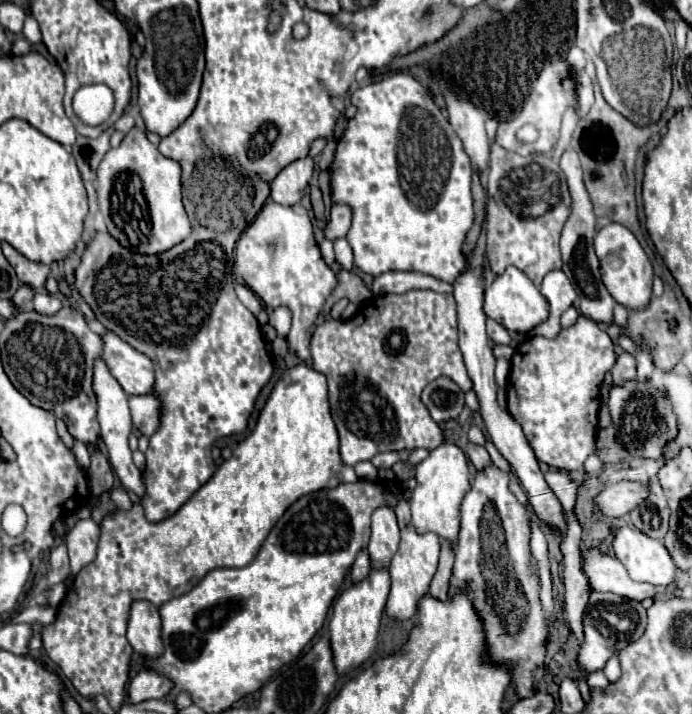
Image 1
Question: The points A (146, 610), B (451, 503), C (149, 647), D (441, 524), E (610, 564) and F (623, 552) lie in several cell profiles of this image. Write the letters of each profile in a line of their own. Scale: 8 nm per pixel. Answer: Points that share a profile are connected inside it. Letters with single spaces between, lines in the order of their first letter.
A C
B D
E
F

